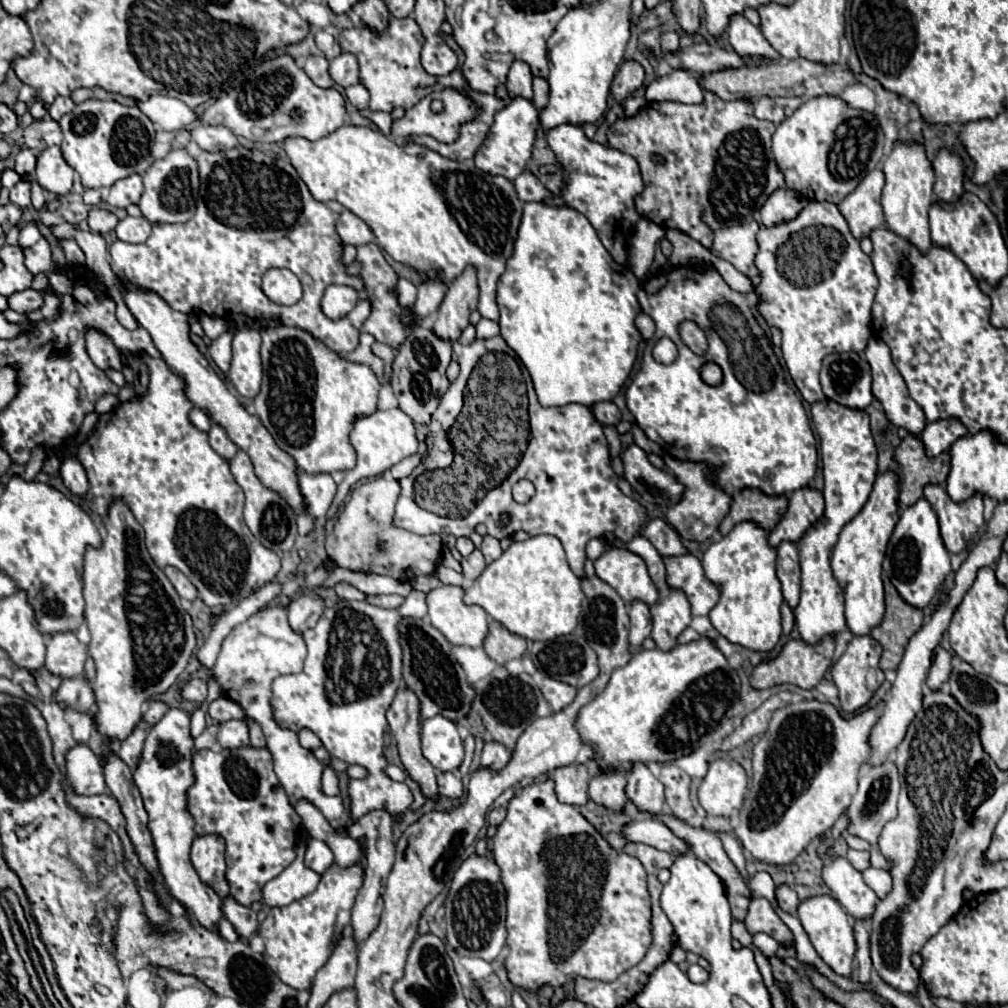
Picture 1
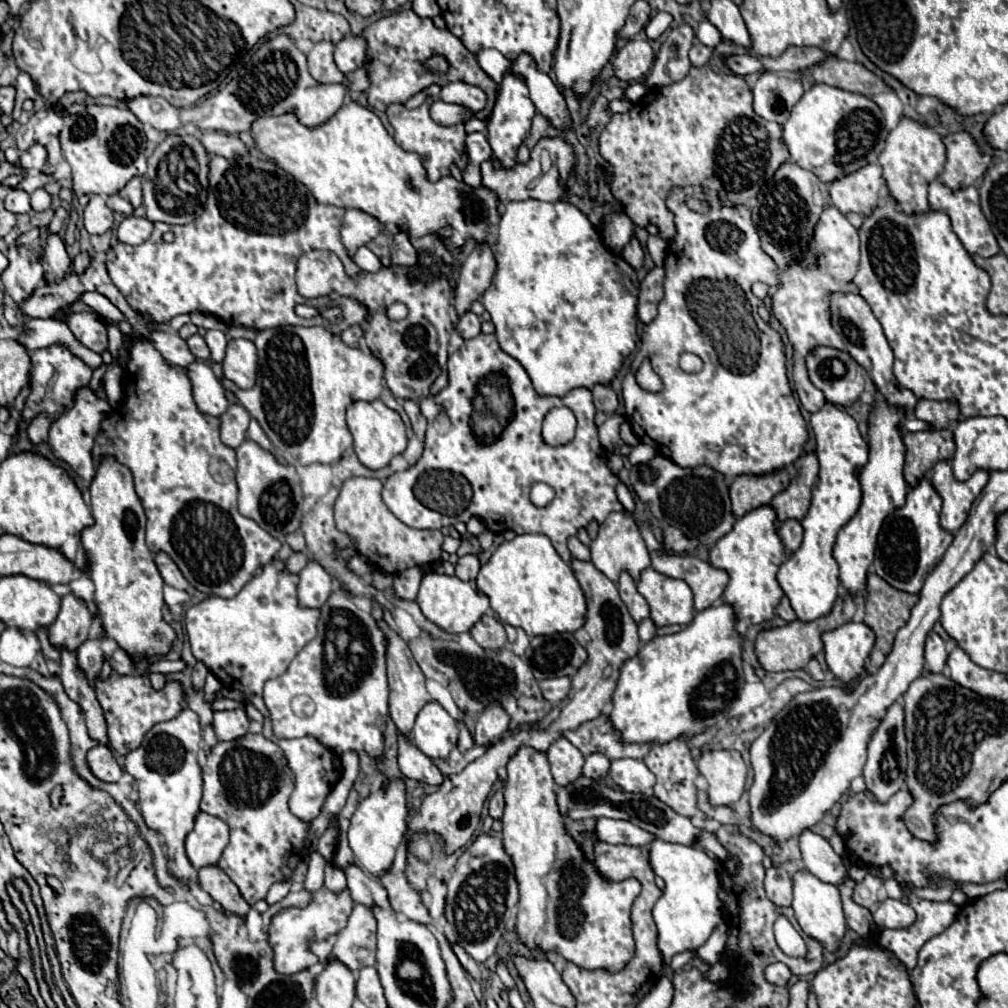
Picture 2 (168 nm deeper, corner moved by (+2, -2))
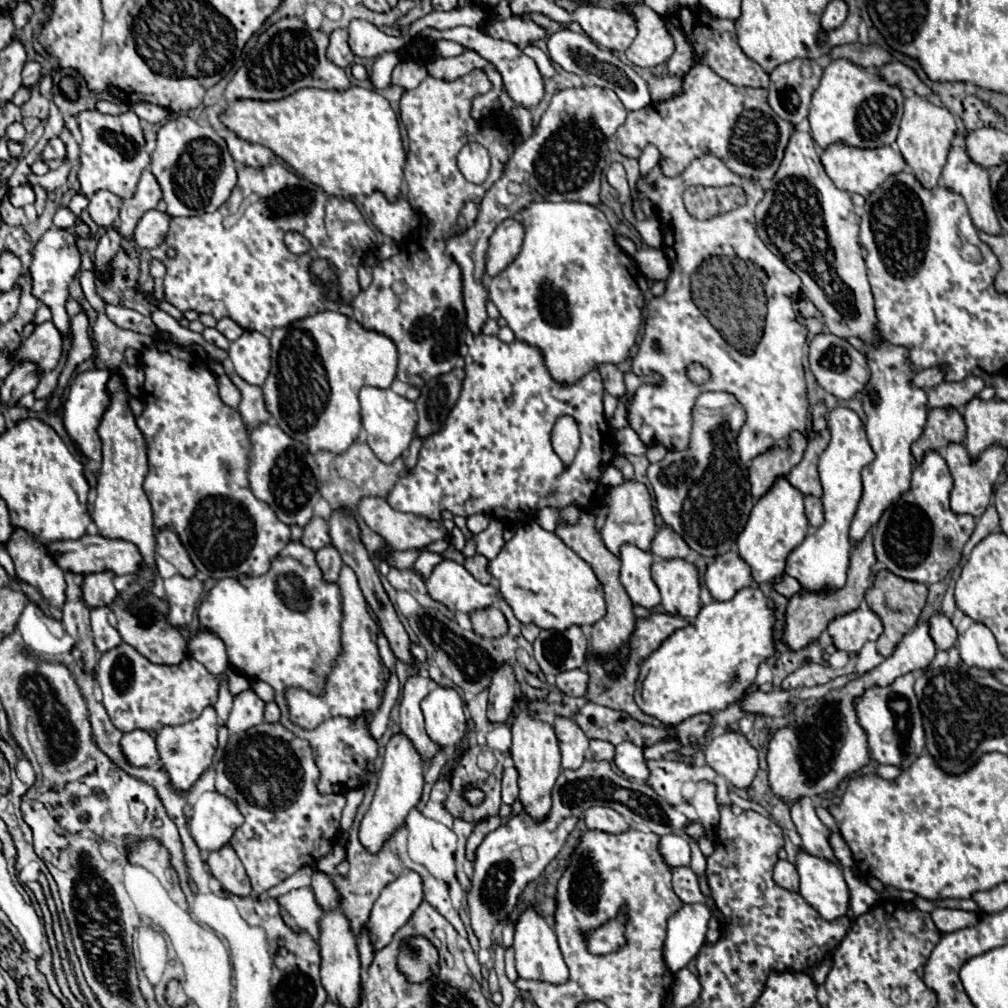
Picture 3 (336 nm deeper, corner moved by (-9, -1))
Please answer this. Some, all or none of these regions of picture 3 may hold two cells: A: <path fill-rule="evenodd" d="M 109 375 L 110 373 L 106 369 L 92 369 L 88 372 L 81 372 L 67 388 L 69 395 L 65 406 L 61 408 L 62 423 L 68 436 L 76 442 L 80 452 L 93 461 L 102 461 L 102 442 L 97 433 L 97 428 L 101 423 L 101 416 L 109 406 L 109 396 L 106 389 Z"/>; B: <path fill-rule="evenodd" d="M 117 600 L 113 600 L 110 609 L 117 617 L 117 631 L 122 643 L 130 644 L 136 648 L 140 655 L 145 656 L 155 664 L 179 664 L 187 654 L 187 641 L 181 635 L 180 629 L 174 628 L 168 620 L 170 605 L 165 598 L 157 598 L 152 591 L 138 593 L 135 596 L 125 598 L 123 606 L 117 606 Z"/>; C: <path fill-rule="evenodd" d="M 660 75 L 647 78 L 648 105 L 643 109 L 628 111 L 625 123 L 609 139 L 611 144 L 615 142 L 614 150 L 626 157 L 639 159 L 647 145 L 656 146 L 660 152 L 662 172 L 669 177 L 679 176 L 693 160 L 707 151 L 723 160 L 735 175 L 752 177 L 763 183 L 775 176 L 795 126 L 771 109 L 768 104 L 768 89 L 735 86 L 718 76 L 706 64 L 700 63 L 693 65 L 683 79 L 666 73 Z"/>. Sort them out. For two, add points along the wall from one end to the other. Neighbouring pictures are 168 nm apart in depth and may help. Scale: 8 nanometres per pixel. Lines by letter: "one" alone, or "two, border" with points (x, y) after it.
A: one
B: one
C: two, border (682, 79), (682, 91), (677, 95), (672, 95), (656, 103), (649, 102)

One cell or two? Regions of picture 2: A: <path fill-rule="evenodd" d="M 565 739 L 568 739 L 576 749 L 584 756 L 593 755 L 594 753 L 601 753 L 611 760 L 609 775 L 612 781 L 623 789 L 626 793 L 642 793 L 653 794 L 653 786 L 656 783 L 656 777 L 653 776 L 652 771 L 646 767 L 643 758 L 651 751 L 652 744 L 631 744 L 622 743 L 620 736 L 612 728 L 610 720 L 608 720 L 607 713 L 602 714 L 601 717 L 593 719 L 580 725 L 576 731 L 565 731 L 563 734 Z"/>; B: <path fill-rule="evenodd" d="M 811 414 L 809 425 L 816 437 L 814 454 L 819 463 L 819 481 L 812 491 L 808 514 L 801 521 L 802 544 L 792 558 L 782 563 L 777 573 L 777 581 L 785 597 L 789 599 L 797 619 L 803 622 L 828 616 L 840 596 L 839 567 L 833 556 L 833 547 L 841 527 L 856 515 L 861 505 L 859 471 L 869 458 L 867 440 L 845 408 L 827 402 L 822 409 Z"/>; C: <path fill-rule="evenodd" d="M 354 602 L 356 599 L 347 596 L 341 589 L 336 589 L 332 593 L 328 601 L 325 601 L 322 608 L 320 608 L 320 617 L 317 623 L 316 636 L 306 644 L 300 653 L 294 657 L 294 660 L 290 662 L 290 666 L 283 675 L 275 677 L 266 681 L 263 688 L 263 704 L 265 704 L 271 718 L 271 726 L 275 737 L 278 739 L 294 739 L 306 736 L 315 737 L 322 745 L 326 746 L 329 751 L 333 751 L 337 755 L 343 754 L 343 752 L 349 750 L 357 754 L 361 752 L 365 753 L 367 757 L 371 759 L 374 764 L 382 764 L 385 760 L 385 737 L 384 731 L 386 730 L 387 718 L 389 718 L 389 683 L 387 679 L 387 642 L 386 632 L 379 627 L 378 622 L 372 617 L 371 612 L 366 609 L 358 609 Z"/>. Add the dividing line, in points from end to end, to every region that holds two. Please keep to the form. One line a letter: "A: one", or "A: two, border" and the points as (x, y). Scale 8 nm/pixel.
A: two, border (611, 760), (624, 757), (642, 760)
B: one
C: one

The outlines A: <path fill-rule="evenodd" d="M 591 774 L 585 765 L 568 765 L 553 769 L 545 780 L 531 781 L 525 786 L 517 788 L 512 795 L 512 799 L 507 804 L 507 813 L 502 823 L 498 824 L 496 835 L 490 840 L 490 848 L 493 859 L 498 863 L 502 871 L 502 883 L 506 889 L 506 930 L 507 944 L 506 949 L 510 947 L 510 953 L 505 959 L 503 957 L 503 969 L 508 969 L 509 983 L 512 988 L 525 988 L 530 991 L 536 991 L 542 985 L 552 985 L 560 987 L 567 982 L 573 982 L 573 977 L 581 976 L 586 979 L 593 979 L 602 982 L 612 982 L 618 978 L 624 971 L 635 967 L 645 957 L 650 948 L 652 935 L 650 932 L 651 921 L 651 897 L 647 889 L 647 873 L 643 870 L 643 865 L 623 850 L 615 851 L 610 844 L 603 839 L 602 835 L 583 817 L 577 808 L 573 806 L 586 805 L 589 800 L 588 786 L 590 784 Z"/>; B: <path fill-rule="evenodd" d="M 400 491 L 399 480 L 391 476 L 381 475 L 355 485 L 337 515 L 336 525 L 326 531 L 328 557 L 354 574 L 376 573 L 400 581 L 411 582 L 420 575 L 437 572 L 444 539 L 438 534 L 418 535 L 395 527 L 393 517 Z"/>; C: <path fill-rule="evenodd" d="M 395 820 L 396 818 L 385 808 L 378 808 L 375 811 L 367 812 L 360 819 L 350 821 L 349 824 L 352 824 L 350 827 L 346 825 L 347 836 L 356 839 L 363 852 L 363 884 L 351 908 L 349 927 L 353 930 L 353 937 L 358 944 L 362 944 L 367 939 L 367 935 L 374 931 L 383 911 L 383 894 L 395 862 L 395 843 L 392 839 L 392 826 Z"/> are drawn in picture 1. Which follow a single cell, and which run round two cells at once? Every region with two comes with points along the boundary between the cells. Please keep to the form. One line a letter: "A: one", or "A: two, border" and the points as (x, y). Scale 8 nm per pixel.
A: two, border (548, 776), (554, 783), (556, 797), (561, 802), (566, 802), (572, 806)
B: one
C: one

